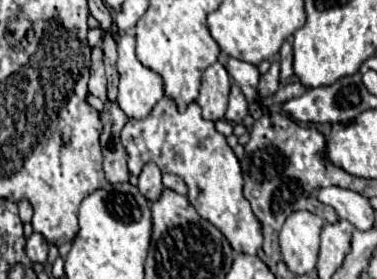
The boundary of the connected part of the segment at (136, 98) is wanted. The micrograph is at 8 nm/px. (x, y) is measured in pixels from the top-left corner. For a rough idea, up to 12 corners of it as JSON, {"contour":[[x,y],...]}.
{"contour":[[135,38],[117,40],[117,104],[145,118],[165,96],[163,80],[135,56]]}

